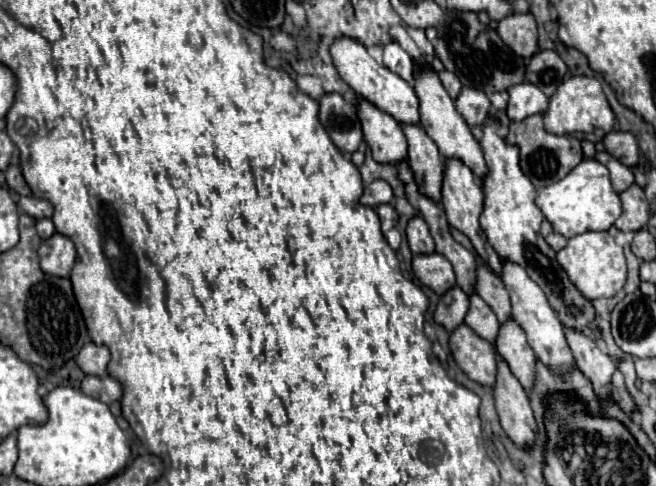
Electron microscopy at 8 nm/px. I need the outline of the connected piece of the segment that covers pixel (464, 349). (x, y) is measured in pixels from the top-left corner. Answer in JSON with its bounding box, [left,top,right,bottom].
[450,324,496,386]

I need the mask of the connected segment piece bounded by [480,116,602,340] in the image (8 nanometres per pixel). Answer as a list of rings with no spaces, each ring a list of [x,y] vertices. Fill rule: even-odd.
[[[490,116],[484,122],[484,136],[480,146],[484,150],[484,158],[488,164],[488,176],[484,178],[484,212],[480,216],[480,226],[488,236],[490,246],[498,252],[502,260],[512,260],[522,266],[528,276],[542,288],[548,298],[548,304],[554,308],[558,320],[566,328],[576,328],[576,332],[584,332],[584,336],[592,340],[600,340],[602,332],[598,328],[598,312],[592,300],[584,298],[578,288],[570,282],[568,274],[556,260],[556,252],[546,244],[540,236],[540,224],[544,220],[540,208],[536,206],[536,188],[524,176],[518,164],[518,148],[508,144],[504,138],[496,134],[498,124]]]

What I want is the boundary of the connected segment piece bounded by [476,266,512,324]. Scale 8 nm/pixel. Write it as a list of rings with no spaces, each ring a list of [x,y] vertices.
[[[478,266],[476,276],[478,276],[478,282],[476,282],[478,296],[492,308],[498,322],[504,324],[504,320],[512,320],[510,296],[506,292],[502,280],[494,272],[490,272],[486,266]]]

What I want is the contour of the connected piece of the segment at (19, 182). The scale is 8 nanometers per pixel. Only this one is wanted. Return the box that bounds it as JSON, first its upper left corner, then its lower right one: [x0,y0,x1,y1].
[6,166,32,196]

